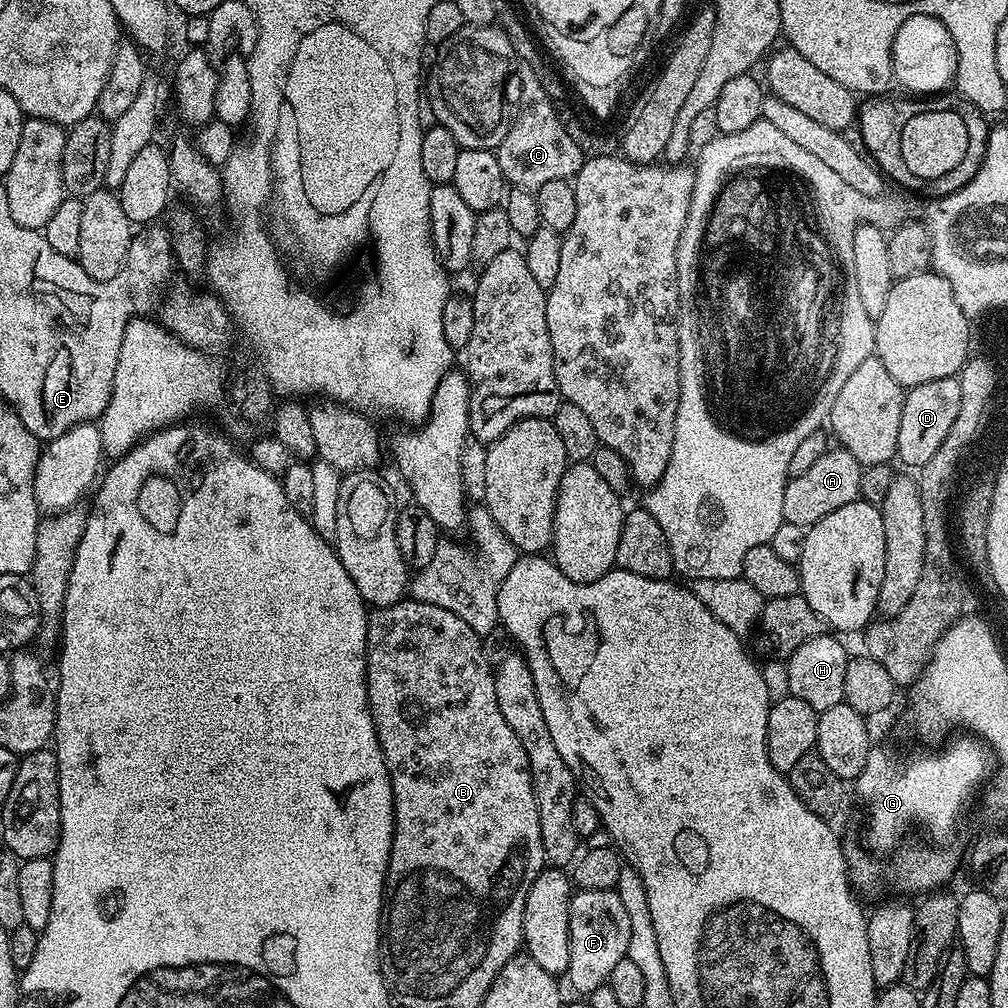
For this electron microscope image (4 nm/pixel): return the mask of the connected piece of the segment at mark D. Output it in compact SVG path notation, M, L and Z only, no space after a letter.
M956 376L934 378L934 382L922 382L907 389L902 402L902 418L898 421L898 446L896 456L912 470L918 470L942 446L950 426L954 426L954 417L958 415L958 406L962 406L962 386Z

